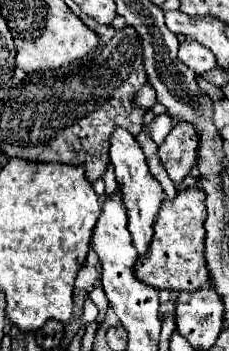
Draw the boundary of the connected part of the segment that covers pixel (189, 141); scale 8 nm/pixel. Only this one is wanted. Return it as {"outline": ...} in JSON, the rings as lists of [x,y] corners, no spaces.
{"outline":[[[175,122],[165,142],[159,146],[159,160],[177,188],[199,162],[199,134],[187,122]]]}

